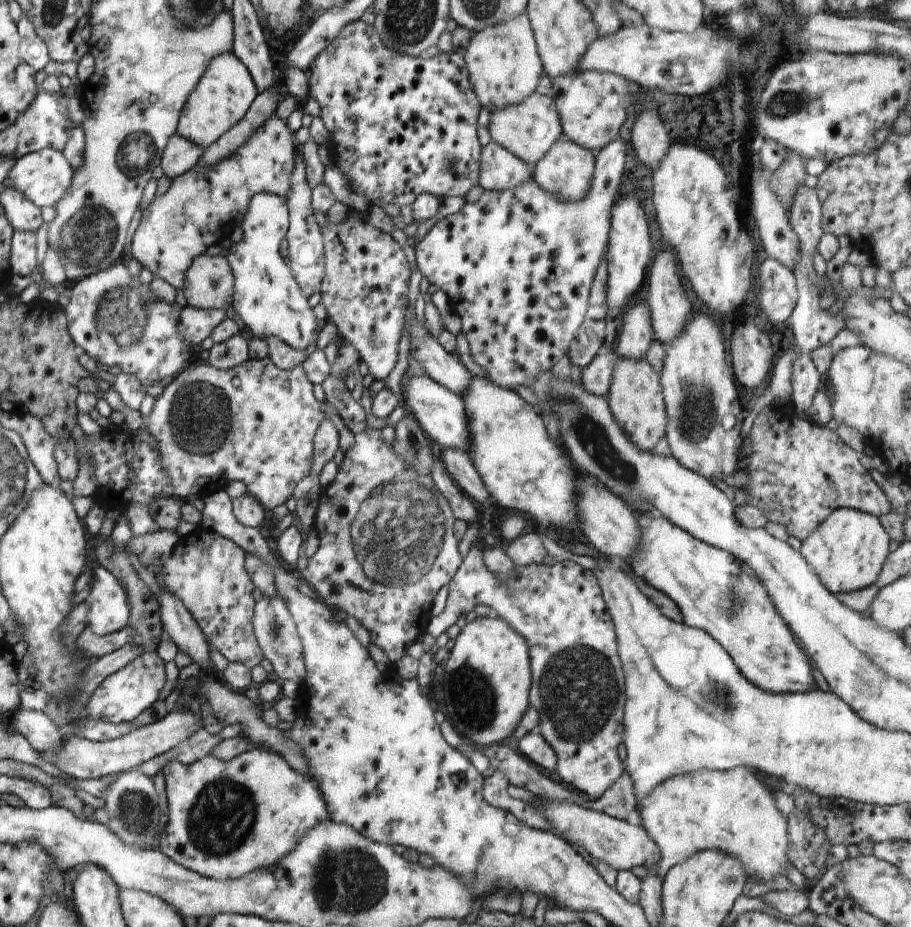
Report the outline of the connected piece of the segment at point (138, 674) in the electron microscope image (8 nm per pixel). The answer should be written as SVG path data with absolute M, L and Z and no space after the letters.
M148 651L134 658L130 664L108 676L92 695L86 704L89 720L104 720L111 724L131 722L143 711L158 701L160 691L166 682L165 662L156 651Z

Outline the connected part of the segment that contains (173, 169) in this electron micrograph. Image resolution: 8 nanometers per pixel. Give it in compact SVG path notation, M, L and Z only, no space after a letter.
M174 134L162 154L160 167L166 177L174 180L195 169L202 154L203 150L199 145Z

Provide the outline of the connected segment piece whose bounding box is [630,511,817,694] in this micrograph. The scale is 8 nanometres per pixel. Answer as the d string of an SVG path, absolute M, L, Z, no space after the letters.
M646 511L636 516L642 528L642 536L640 548L630 563L632 570L636 576L644 578L652 588L664 592L676 602L684 616L683 624L708 632L728 652L744 678L764 692L796 694L817 688L807 653L796 644L795 636L778 615L766 588L744 562L737 561L732 554L716 546L708 546L693 538L686 530L681 530L665 517L648 516Z

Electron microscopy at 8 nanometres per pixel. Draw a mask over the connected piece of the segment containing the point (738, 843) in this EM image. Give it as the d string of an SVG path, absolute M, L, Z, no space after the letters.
M738 766L724 772L704 769L688 774L672 776L652 790L652 794L644 798L644 802L637 802L640 810L640 825L654 840L661 853L655 873L664 879L672 866L681 864L694 854L702 850L714 850L728 853L741 862L747 880L762 881L768 885L773 878L786 875L788 865L788 820L776 806L774 793L770 792L748 767Z

